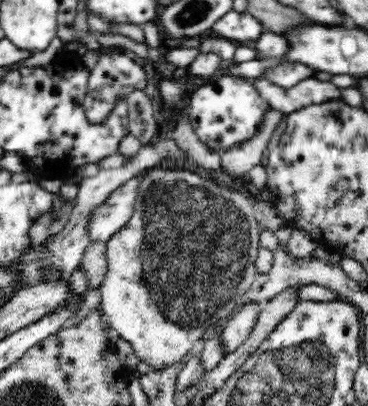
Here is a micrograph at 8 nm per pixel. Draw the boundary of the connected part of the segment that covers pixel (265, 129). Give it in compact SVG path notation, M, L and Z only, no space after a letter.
M270 108L270 112L264 116L260 132L254 140L242 142L242 144L234 146L232 150L219 154L222 173L242 179L257 164L264 162L269 139L282 119L282 113Z

